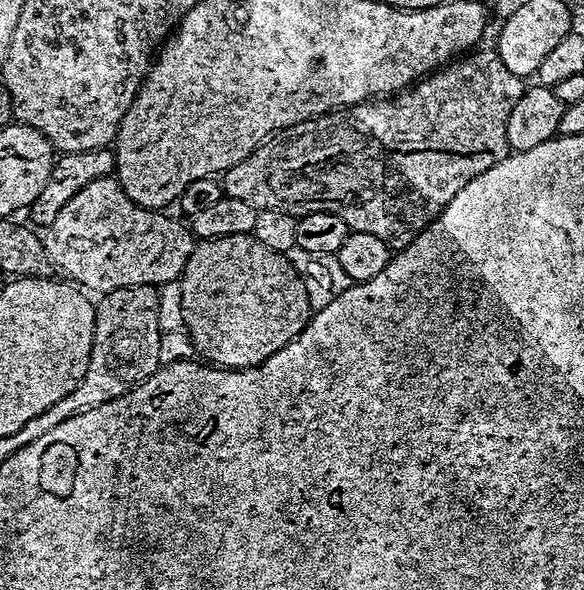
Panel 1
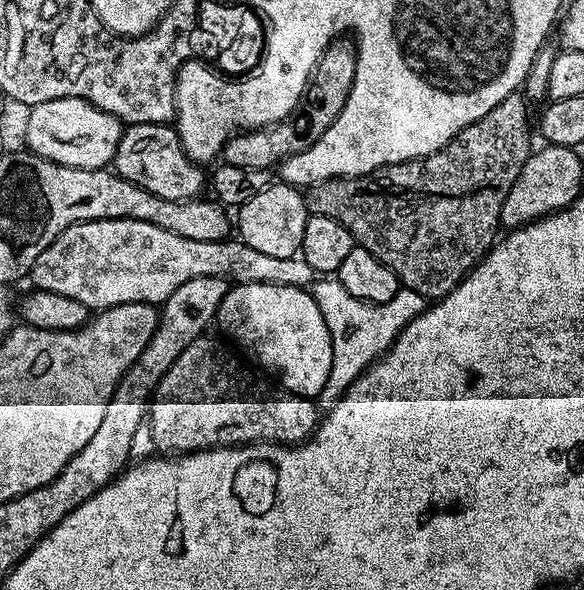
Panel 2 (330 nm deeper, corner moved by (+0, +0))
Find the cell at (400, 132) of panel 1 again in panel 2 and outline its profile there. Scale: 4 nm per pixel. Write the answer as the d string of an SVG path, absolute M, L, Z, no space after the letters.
M523 95L507 96L490 110L490 114L466 126L434 154L401 164L387 164L367 176L343 176L341 180L313 184L303 189L308 215L334 218L334 222L350 230L359 247L370 250L378 262L390 266L403 287L422 294L425 301L441 300L468 277L497 243L496 228L501 227L502 202L506 202L510 186L514 186L518 174L522 174L522 166L526 166L534 151L534 128L528 125L528 107L529 101Z

